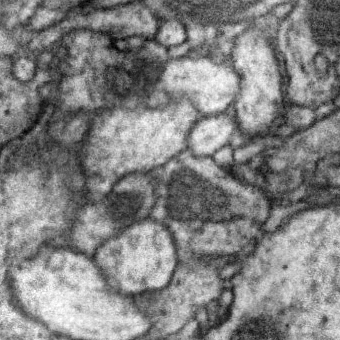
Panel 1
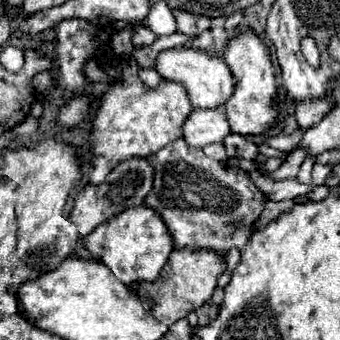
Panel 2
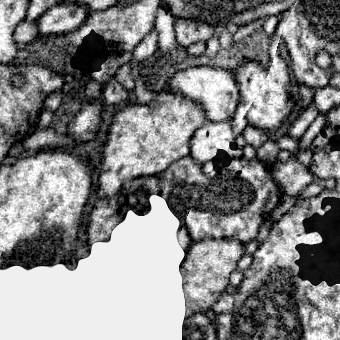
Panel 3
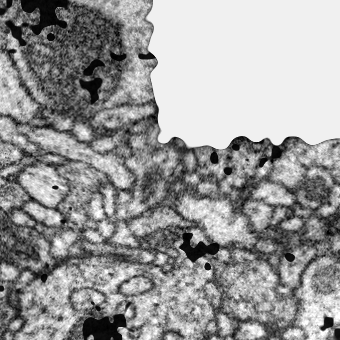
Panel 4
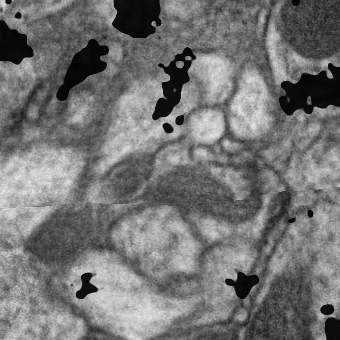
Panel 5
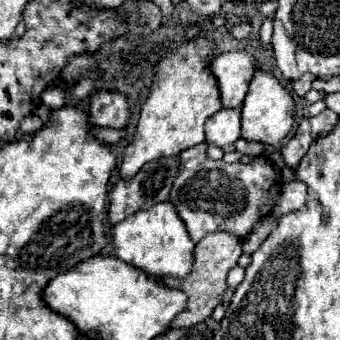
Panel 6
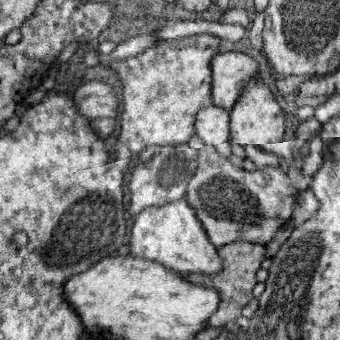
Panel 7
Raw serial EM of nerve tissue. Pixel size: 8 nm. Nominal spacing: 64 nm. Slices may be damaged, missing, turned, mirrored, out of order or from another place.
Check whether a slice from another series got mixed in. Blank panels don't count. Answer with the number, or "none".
4

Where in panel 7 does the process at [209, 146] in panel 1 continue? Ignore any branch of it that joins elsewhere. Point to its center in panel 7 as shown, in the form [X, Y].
[212, 125]

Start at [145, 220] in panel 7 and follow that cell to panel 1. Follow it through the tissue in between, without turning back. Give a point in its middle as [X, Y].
[143, 260]

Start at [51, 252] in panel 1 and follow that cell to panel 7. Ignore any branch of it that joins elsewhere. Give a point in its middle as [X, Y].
[127, 299]

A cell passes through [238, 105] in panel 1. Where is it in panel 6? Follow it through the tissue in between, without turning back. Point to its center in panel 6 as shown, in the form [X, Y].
[268, 112]

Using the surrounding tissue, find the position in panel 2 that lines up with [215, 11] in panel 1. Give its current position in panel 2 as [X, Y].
[207, 7]

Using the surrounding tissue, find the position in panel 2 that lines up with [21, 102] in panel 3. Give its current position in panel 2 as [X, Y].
[16, 81]

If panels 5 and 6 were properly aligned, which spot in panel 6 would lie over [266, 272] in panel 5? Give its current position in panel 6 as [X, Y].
[246, 269]

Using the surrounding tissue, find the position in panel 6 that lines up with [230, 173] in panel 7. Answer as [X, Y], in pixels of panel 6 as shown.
[221, 167]

